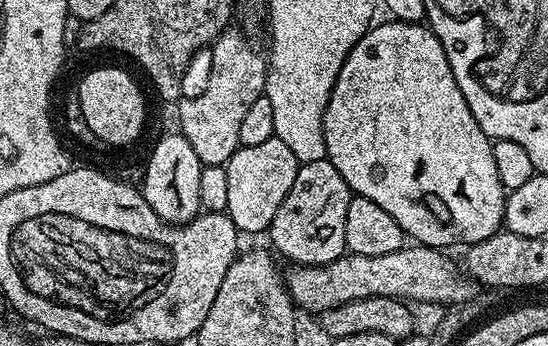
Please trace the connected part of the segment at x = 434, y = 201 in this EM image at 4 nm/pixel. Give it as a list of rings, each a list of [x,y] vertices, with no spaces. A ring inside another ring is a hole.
[[[393,19],[390,24],[377,23],[350,50],[346,62],[342,62],[342,70],[338,70],[338,78],[334,82],[334,90],[330,94],[330,102],[326,102],[324,111],[324,141],[326,142],[326,159],[342,174],[346,186],[353,194],[362,198],[370,198],[370,202],[378,202],[398,226],[402,226],[405,237],[412,236],[417,245],[426,248],[448,250],[451,244],[477,244],[501,231],[504,223],[504,201],[506,189],[502,186],[502,178],[498,178],[498,170],[494,167],[493,141],[478,126],[474,114],[470,114],[470,106],[466,106],[466,98],[462,98],[462,90],[458,90],[454,70],[450,70],[450,62],[446,58],[446,50],[442,50],[442,42],[433,34],[432,29],[423,23],[404,23]]]

